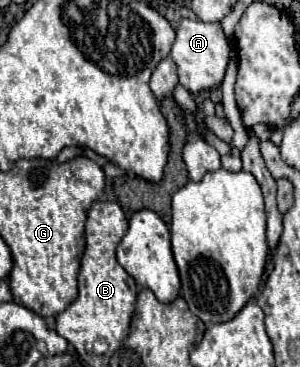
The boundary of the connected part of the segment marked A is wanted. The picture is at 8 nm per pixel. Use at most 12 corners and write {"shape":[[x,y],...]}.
{"shape":[[182,19],[170,57],[180,83],[204,91],[224,77],[220,23]]}

